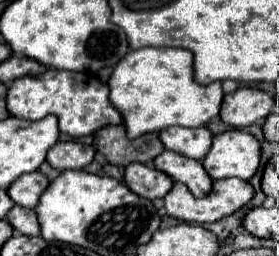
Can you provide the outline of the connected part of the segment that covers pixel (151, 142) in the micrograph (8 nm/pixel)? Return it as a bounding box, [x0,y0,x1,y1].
[95,125,165,167]

